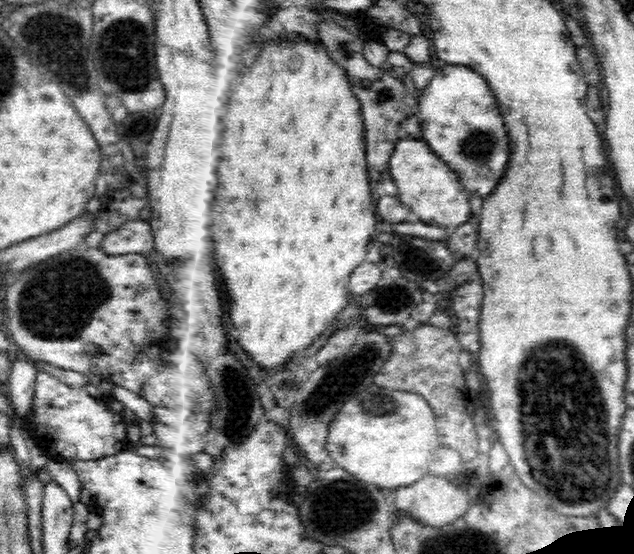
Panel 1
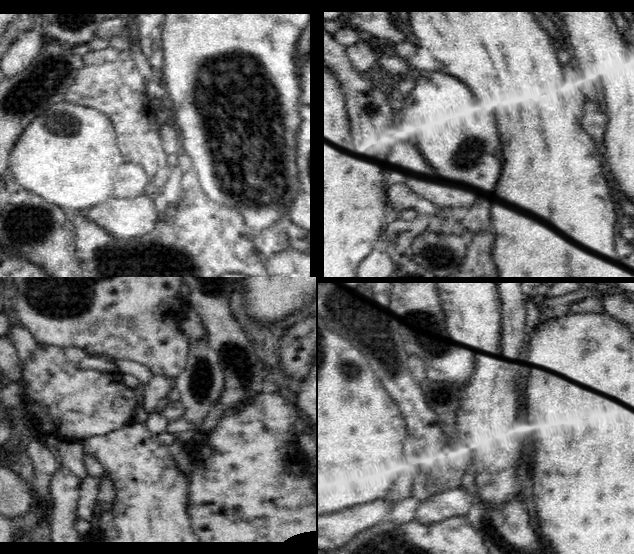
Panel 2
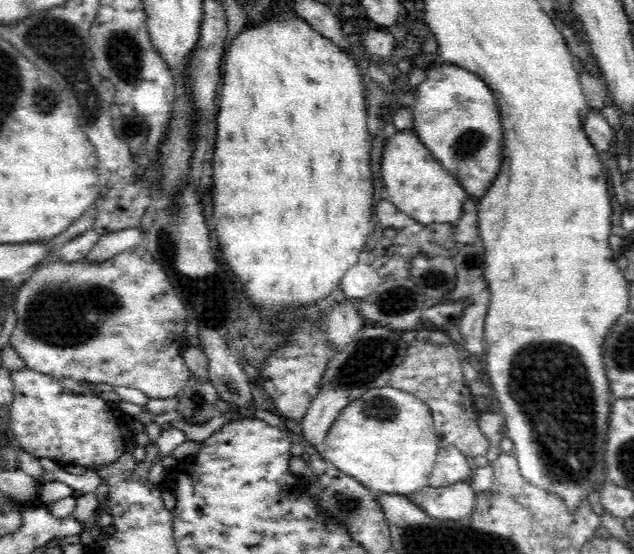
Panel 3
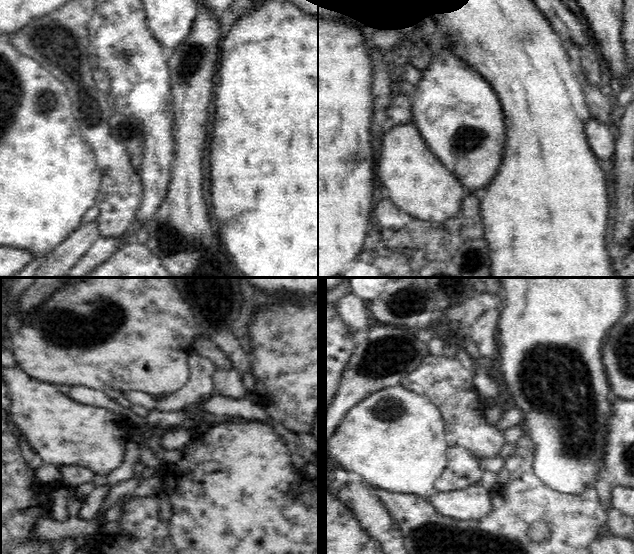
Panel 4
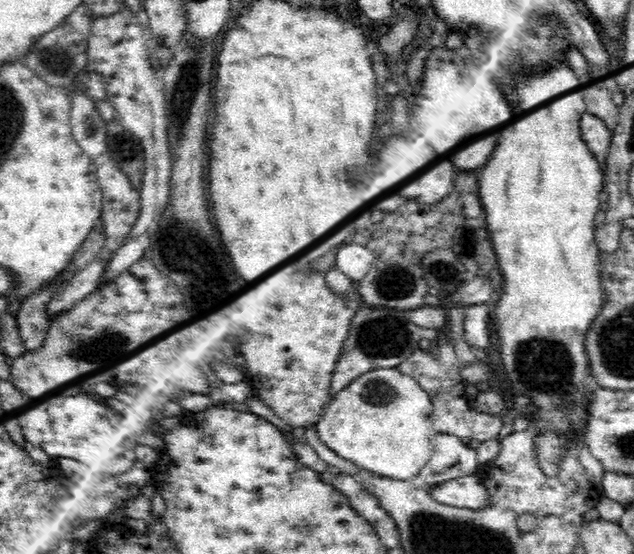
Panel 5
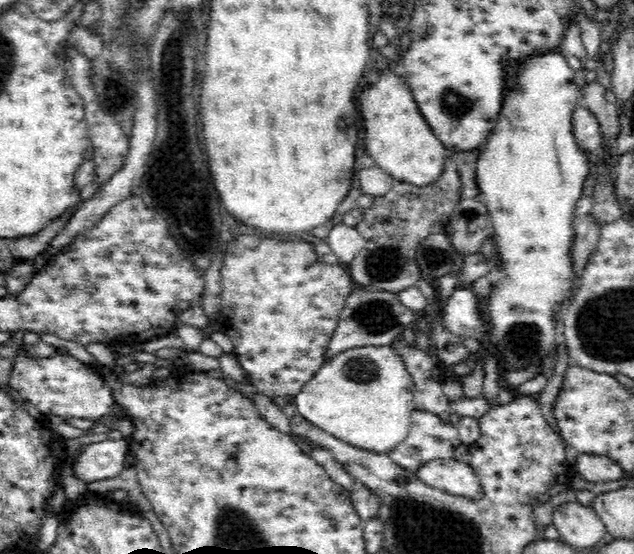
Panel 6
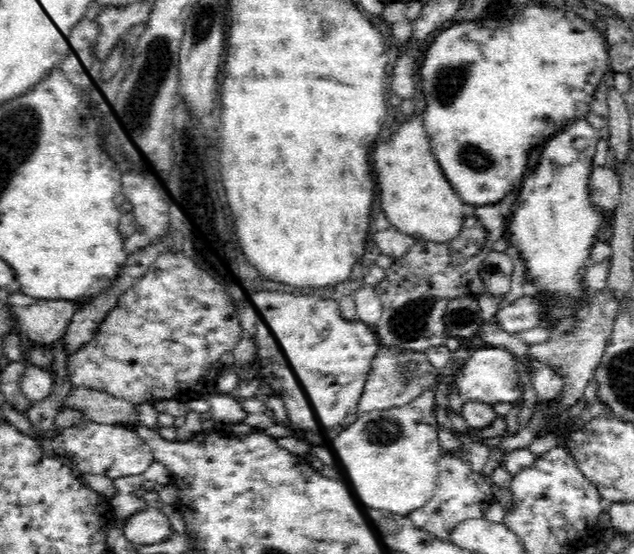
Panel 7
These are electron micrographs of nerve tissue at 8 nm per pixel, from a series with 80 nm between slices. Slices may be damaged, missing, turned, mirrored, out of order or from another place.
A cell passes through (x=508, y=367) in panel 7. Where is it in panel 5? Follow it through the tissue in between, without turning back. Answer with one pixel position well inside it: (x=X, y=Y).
(x=478, y=321)

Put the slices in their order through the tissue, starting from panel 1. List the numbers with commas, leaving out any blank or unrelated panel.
1, 2, 3, 4, 5, 6, 7

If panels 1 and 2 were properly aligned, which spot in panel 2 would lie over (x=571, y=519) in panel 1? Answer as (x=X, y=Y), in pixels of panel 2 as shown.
(x=256, y=235)

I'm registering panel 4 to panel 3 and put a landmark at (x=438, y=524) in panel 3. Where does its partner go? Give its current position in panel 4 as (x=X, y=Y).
(x=447, y=525)

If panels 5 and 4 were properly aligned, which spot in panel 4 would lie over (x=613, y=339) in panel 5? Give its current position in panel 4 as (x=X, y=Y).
(x=620, y=347)

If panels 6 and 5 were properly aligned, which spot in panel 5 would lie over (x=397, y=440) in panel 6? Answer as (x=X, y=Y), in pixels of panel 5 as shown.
(x=419, y=463)

